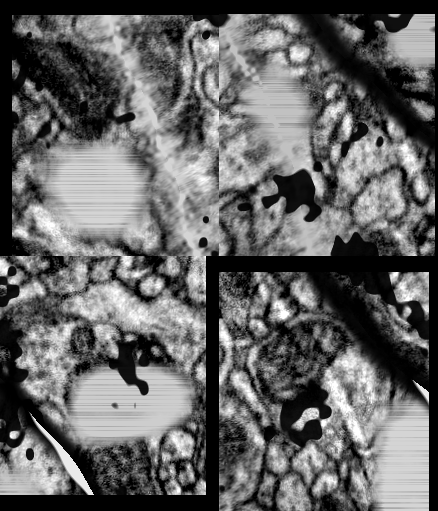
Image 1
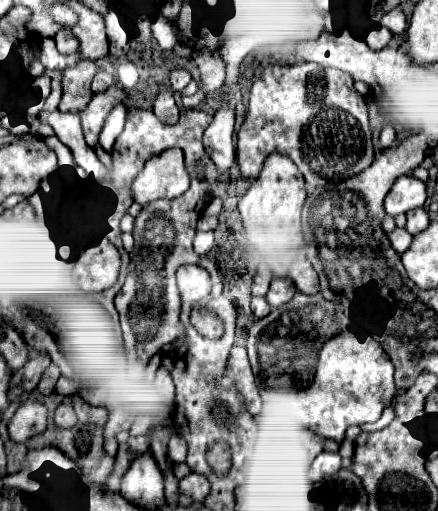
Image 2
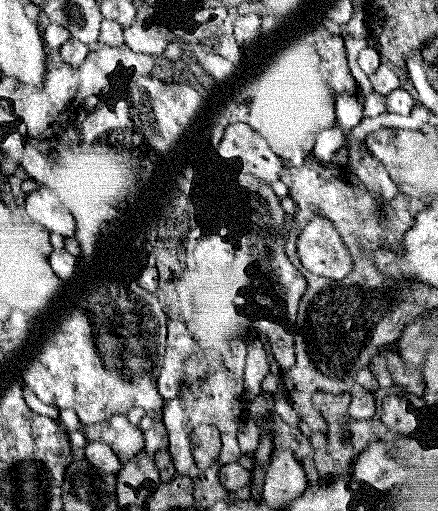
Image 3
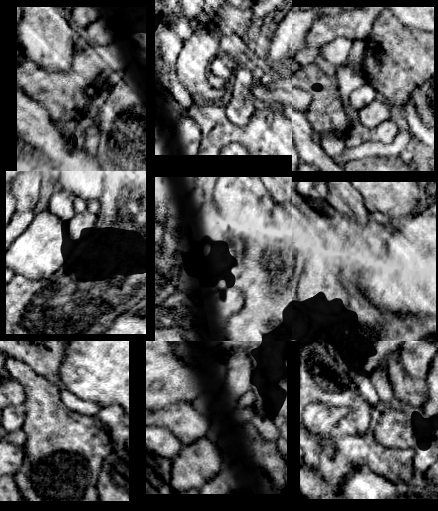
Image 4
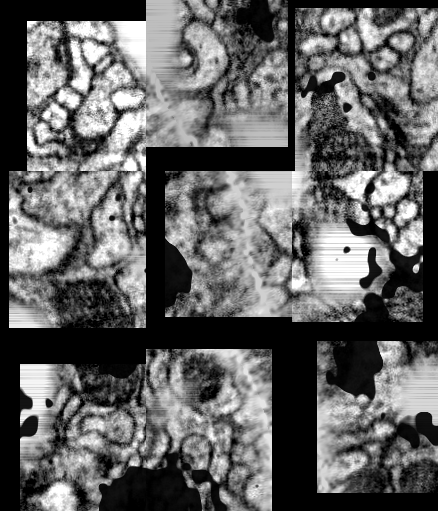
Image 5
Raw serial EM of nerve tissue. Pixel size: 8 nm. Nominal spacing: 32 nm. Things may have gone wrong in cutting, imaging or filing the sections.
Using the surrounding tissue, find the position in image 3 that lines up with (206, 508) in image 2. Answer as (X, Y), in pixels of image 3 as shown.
(221, 498)

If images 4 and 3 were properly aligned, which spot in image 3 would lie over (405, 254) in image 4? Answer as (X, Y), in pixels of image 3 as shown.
(431, 226)

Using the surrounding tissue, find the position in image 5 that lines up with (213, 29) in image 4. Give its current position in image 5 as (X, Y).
(191, 22)

